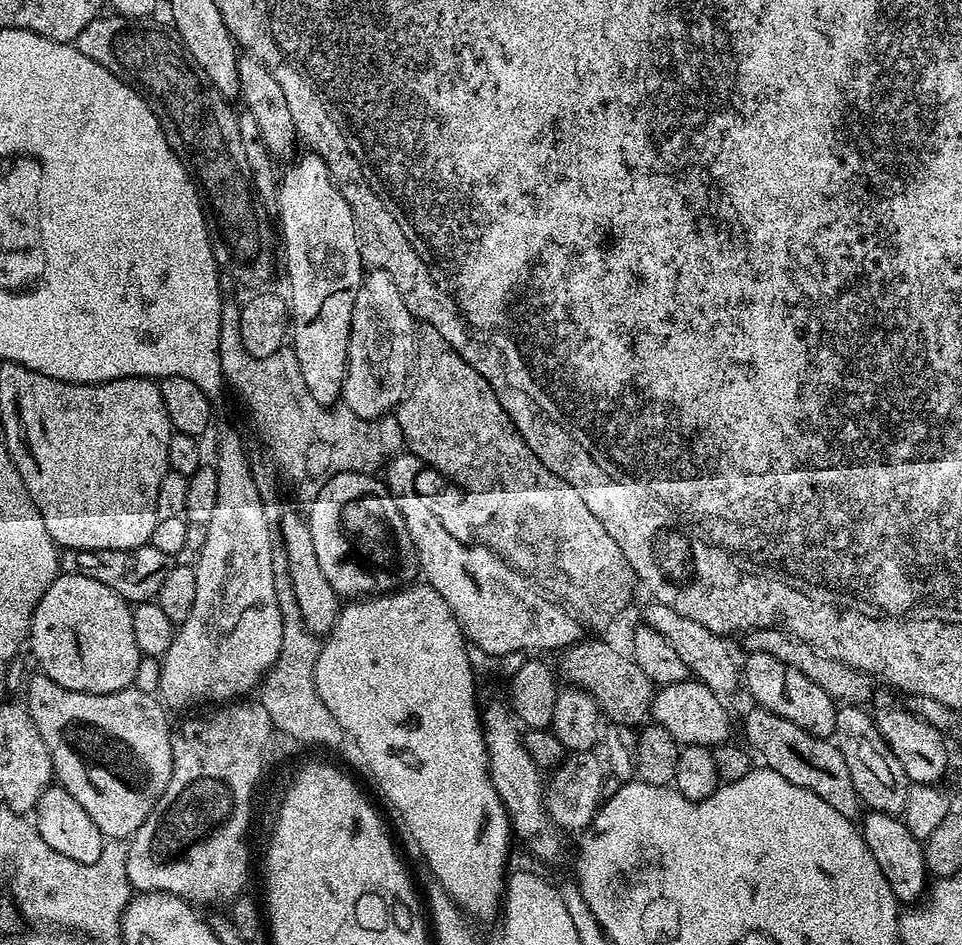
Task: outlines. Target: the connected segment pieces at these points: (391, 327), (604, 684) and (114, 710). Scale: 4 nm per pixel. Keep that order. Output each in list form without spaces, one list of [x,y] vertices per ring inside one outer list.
[[[369,271],[360,283],[358,298],[354,302],[352,329],[348,339],[348,369],[344,375],[342,389],[343,407],[358,418],[372,420],[389,415],[399,405],[410,387],[410,377],[414,372],[417,331],[417,321],[412,311],[404,305],[404,299],[394,278],[390,278],[390,274],[385,272]]]
[[[584,638],[580,643],[563,649],[559,656],[561,672],[559,675],[561,677],[564,675],[569,685],[592,696],[601,713],[611,723],[635,729],[649,719],[654,685],[632,661],[631,655],[624,653],[623,656],[618,649],[611,648],[604,640]]]
[[[36,674],[26,684],[28,713],[30,718],[34,718],[34,726],[38,726],[38,734],[42,734],[42,742],[46,742],[46,750],[50,750],[52,770],[59,787],[65,788],[74,802],[78,802],[78,806],[90,814],[94,826],[98,826],[106,838],[131,838],[154,810],[172,773],[169,713],[155,695],[152,697],[150,693],[136,687],[129,686],[120,692],[106,694],[75,692],[58,686],[58,682],[43,674]]]

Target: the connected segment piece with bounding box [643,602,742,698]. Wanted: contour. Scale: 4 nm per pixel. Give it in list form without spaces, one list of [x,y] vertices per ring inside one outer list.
[[[649,603],[649,608],[644,612],[643,623],[647,627],[658,630],[658,634],[662,634],[662,638],[666,638],[666,642],[670,642],[670,646],[674,646],[674,651],[678,653],[678,658],[682,658],[682,662],[686,662],[689,673],[694,674],[695,679],[701,680],[703,684],[710,690],[714,690],[717,696],[727,697],[727,692],[732,692],[742,684],[742,668],[732,657],[732,652],[727,648],[725,637],[717,636],[715,632],[706,630],[706,626],[702,626],[702,622],[694,622],[694,618],[686,618],[682,614],[678,614],[678,610],[670,610],[670,606]]]

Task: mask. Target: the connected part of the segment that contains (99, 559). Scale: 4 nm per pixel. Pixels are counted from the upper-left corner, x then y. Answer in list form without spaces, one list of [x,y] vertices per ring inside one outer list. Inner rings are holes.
[[[151,546],[132,548],[129,552],[122,550],[64,550],[60,553],[61,573],[76,572],[80,576],[94,578],[94,582],[102,582],[102,586],[110,586],[129,605],[137,606],[143,600],[155,601],[158,590],[162,586],[166,574],[172,568],[173,557],[162,554],[162,550]]]

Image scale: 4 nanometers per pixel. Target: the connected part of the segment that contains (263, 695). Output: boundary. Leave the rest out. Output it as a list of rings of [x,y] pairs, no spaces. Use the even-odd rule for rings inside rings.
[[[299,657],[283,662],[277,660],[259,685],[259,692],[258,702],[266,714],[270,714],[273,729],[286,731],[300,740],[301,745],[324,744],[327,740],[336,744],[340,736],[345,735],[342,725],[334,718],[334,714],[330,714],[330,710],[326,710],[326,702],[322,702],[316,693],[316,675],[310,666],[310,658],[305,662]]]

